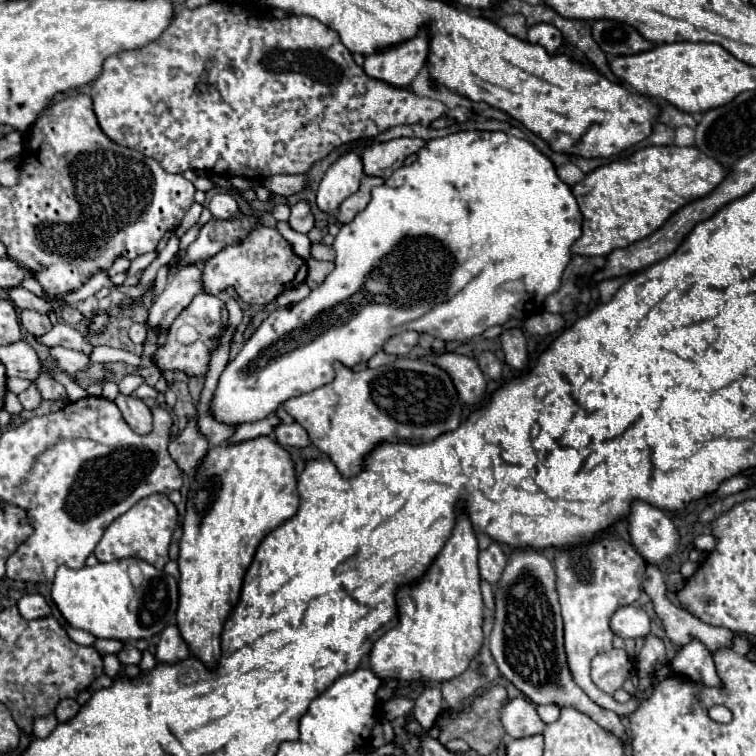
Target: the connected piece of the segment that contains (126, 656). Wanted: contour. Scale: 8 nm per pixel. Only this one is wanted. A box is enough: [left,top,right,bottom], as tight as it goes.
[117,644,141,666]

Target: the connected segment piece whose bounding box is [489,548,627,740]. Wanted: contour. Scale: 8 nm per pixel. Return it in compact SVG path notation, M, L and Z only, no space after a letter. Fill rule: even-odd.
M533 548L513 550L507 566L495 584L495 622L489 636L491 656L499 672L515 684L533 704L555 704L559 708L575 708L587 714L605 730L619 738L627 738L621 718L597 706L571 678L565 646L563 646L563 618L559 606L559 592L555 584L553 564L543 552Z

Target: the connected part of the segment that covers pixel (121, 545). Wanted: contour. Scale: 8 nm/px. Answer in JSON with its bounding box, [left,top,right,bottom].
[95,494,177,568]

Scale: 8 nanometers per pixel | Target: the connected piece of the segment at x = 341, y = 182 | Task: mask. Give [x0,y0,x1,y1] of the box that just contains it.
[317,154,363,212]

